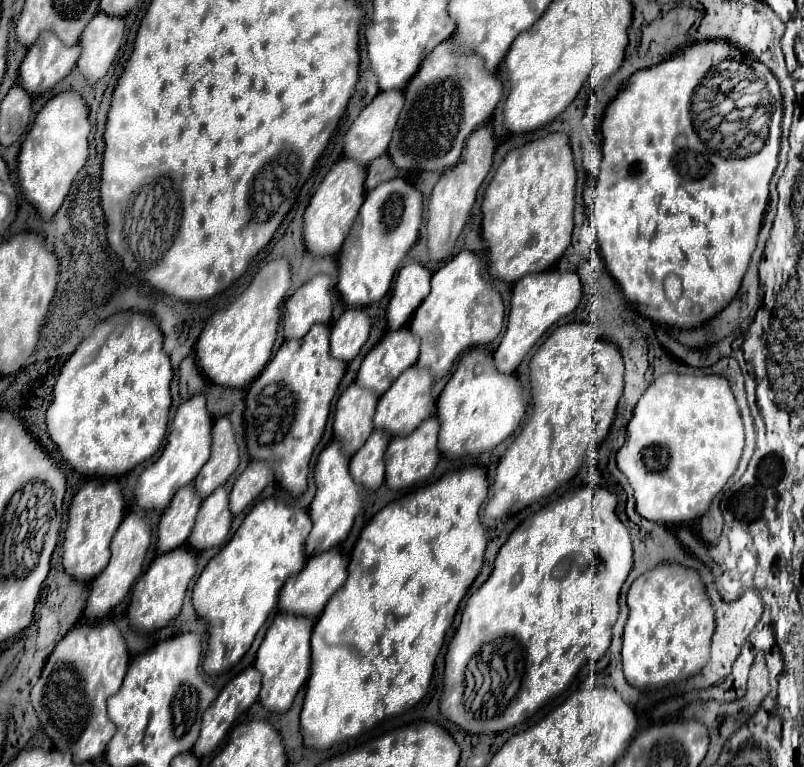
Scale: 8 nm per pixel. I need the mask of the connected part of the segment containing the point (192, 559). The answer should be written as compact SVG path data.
M190 546L176 548L168 554L158 556L150 564L150 568L144 572L144 576L140 576L140 580L134 586L130 606L128 606L128 620L136 632L144 632L144 634L154 632L158 628L164 628L170 620L174 620L178 616L186 590L188 590L188 584L194 578L196 568L198 568L196 556L198 554Z

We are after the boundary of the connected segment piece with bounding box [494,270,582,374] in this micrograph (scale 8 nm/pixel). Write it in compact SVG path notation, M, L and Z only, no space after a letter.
M548 270L548 272L538 272L538 274L528 274L522 280L516 282L512 290L512 300L510 300L510 316L506 324L504 338L494 352L494 362L496 370L504 374L512 374L522 358L532 350L532 346L542 338L542 334L548 332L550 326L554 326L558 320L574 312L582 298L582 286L580 278L576 272L558 272L558 270Z

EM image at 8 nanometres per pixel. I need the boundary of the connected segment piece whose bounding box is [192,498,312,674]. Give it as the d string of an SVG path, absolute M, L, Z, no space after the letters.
M264 498L246 514L246 518L242 520L240 528L234 532L230 542L206 564L192 590L192 602L198 616L210 624L208 652L204 658L204 670L208 674L218 674L232 668L248 652L256 632L262 628L270 612L276 610L278 592L284 586L286 578L298 574L304 568L306 562L304 544L310 534L310 528L312 528L312 520L308 516L308 510L292 504L284 504L278 498Z

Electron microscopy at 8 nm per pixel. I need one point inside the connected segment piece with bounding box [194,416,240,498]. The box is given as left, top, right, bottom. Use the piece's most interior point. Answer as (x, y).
(223, 462)

